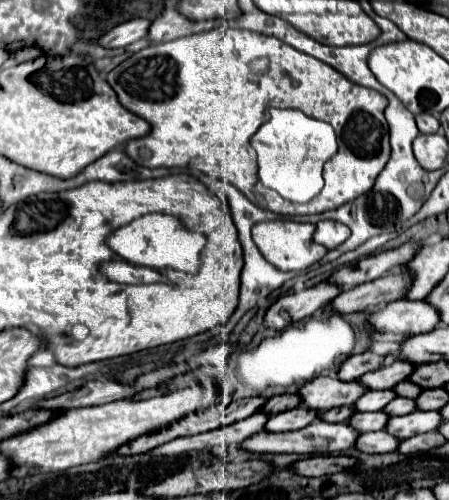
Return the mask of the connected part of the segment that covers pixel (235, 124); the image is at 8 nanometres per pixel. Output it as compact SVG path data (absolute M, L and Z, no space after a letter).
M218 26L218 28L210 30L210 32L200 32L200 34L196 34L196 36L184 36L184 38L176 38L176 40L170 40L170 42L152 44L152 46L148 46L148 48L144 48L144 50L132 54L130 58L126 58L122 64L118 64L118 66L108 74L106 80L108 80L108 84L116 90L116 94L118 94L118 98L120 98L120 102L122 102L124 108L128 108L130 112L138 114L138 116L144 118L148 124L152 124L152 132L150 132L148 136L138 138L138 140L132 140L132 142L126 144L126 148L124 148L126 154L128 154L136 164L148 166L148 168L186 168L186 160L190 160L190 164L188 164L190 170L200 170L200 172L206 174L202 175L203 173L199 173L201 177L204 177L202 182L207 182L209 177L209 180L216 182L216 190L217 185L221 182L230 182L230 184L234 184L240 192L244 192L246 198L250 198L254 204L258 204L258 198L256 198L256 186L258 186L258 154L256 154L254 148L252 148L252 138L258 134L258 128L260 128L264 122L268 122L268 110L274 108L272 106L276 106L276 108L302 110L302 112L304 112L306 116L310 116L310 118L324 120L324 122L332 124L332 128L336 130L336 136L338 136L338 152L324 164L322 175L325 184L322 188L322 192L320 192L318 196L314 196L314 200L310 200L310 202L306 202L306 204L294 204L294 202L288 202L288 200L280 198L276 192L266 190L266 188L260 186L260 204L262 204L264 208L276 212L276 214L282 214L282 216L320 214L320 212L326 212L326 210L334 210L334 208L338 208L338 206L342 206L342 204L346 204L346 202L352 202L354 198L358 198L358 196L366 194L368 190L372 190L374 180L378 178L380 170L384 170L384 166L386 166L386 162L388 162L388 158L390 158L388 122L386 122L386 118L384 118L384 110L386 110L386 106L388 106L388 98L384 98L380 92L374 92L372 88L362 88L362 86L358 86L358 84L350 82L348 78L344 78L344 74L340 74L340 72L334 70L332 66L328 66L328 64L324 64L324 62L320 62L320 60L316 60L316 58L312 58L312 56L306 56L304 52L298 52L298 50L294 50L292 46L288 46L288 44L284 44L284 42L272 38L272 36L262 36L262 34L258 34L258 32Z

